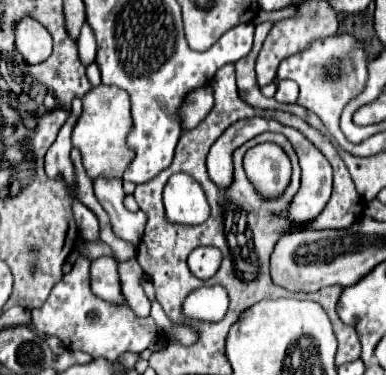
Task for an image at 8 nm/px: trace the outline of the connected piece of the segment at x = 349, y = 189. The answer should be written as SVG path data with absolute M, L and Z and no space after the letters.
M277 110L271 112L271 119L279 121L283 125L296 128L304 134L306 138L309 138L317 148L321 148L321 152L327 154L327 160L329 160L329 164L331 164L331 168L333 168L333 194L331 194L331 200L327 202L327 208L319 214L319 218L315 218L315 220L308 225L309 228L313 230L347 228L351 222L355 222L355 220L361 216L361 212L363 212L363 200L359 200L359 194L355 192L355 184L353 184L353 180L351 180L351 176L349 176L349 172L347 172L347 166L345 166L345 162L341 160L341 156L337 154L335 146L331 144L331 140L329 140L327 136L323 136L319 130L311 128L311 126L300 117Z

